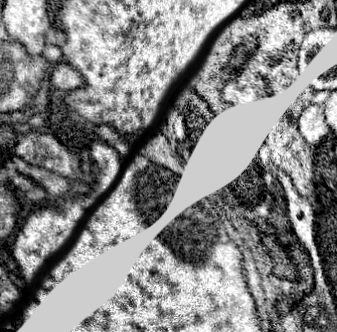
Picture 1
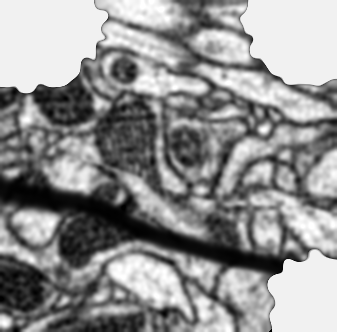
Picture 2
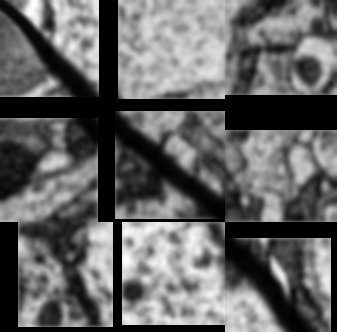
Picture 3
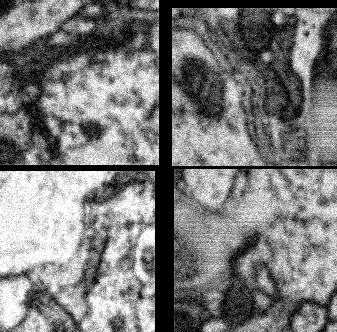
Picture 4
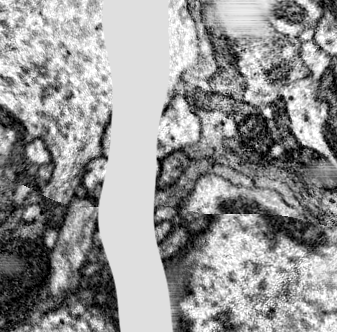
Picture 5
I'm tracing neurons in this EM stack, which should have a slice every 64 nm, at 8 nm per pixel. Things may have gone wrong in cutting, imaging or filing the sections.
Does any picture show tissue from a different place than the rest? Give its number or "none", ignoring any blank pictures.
2

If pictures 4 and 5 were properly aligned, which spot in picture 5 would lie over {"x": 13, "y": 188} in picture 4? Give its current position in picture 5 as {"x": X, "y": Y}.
{"x": 64, "y": 25}

